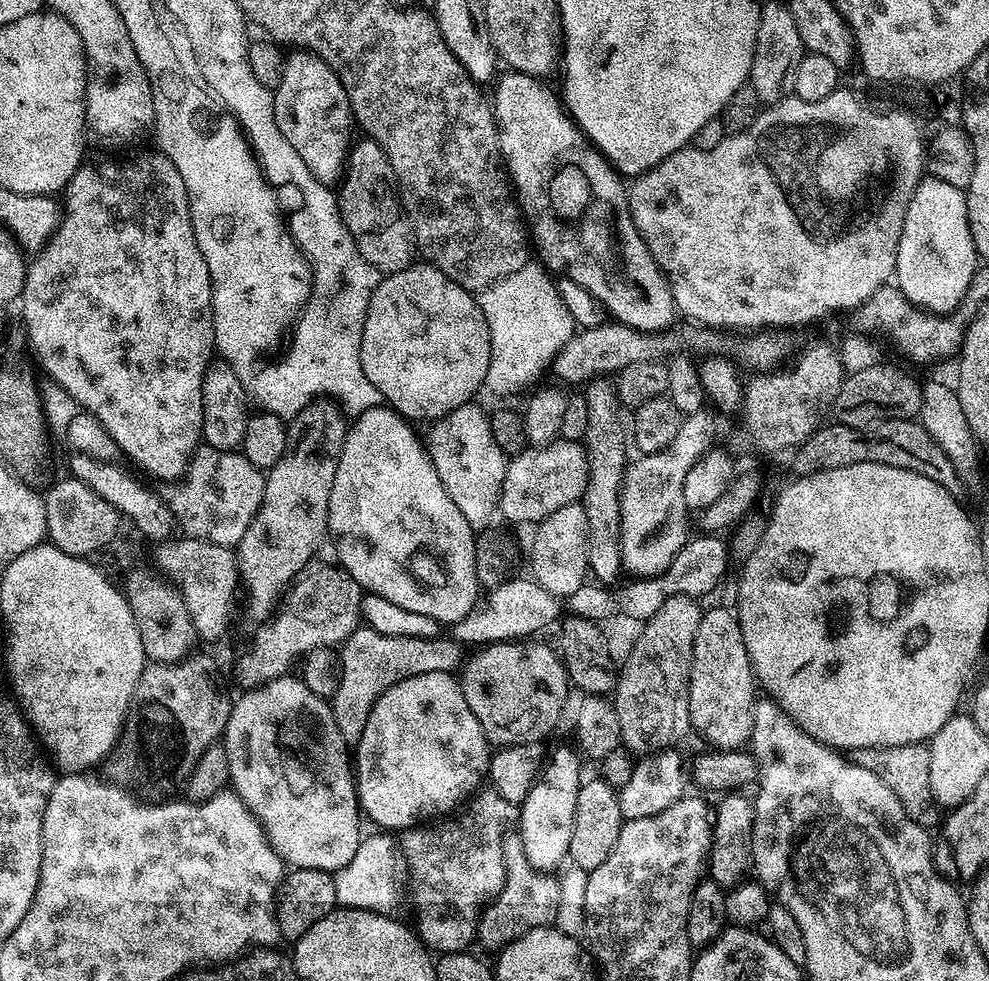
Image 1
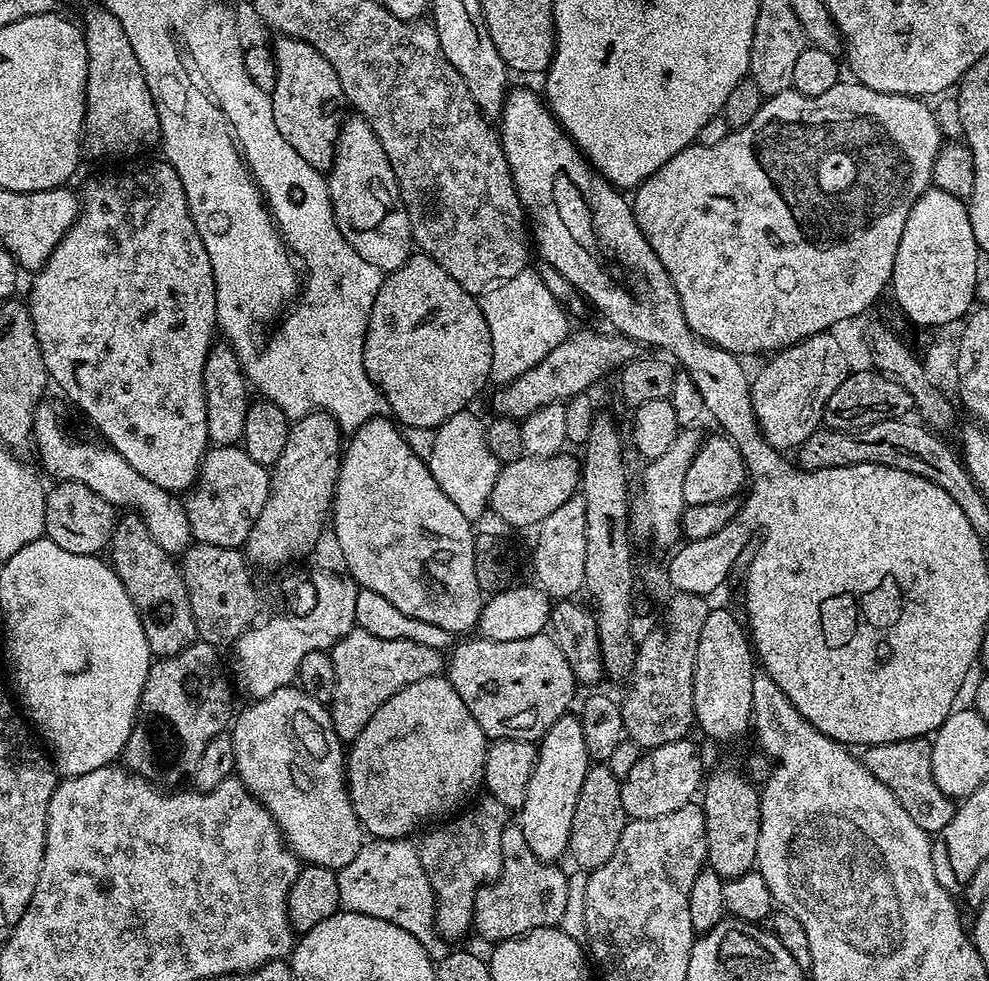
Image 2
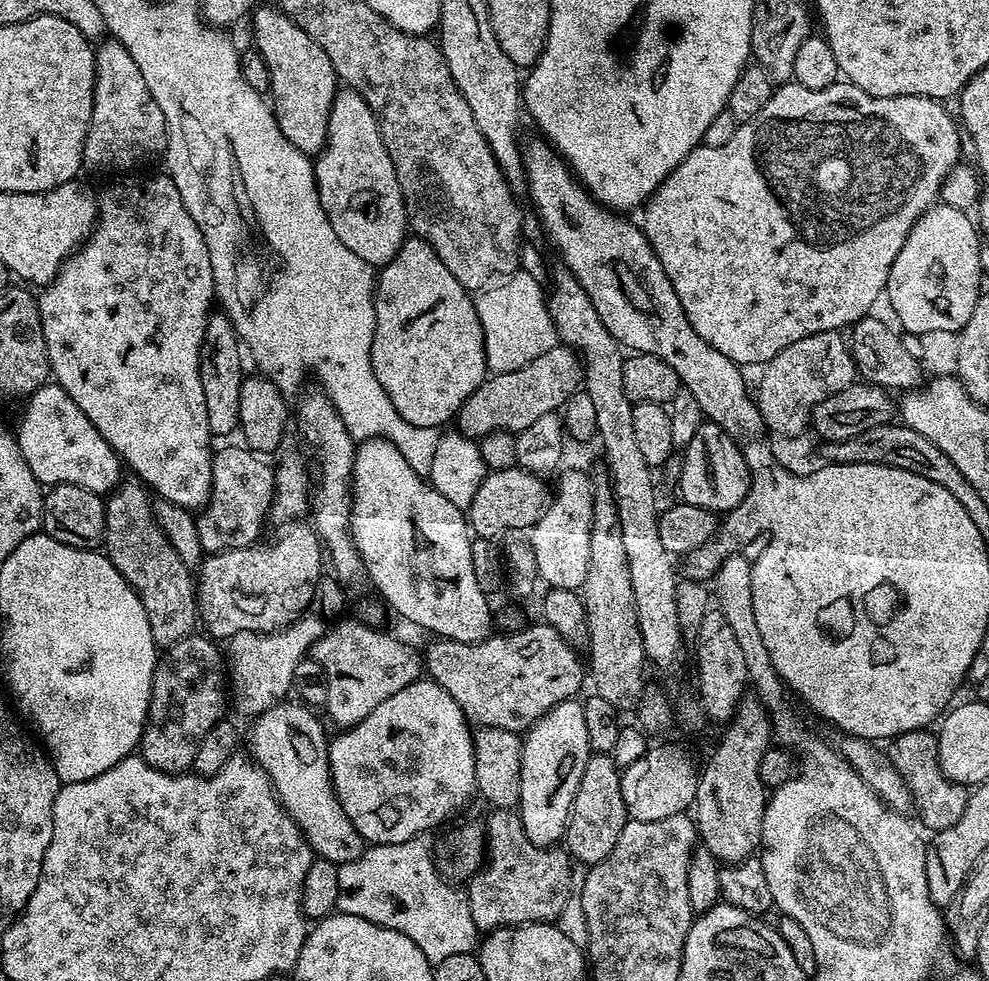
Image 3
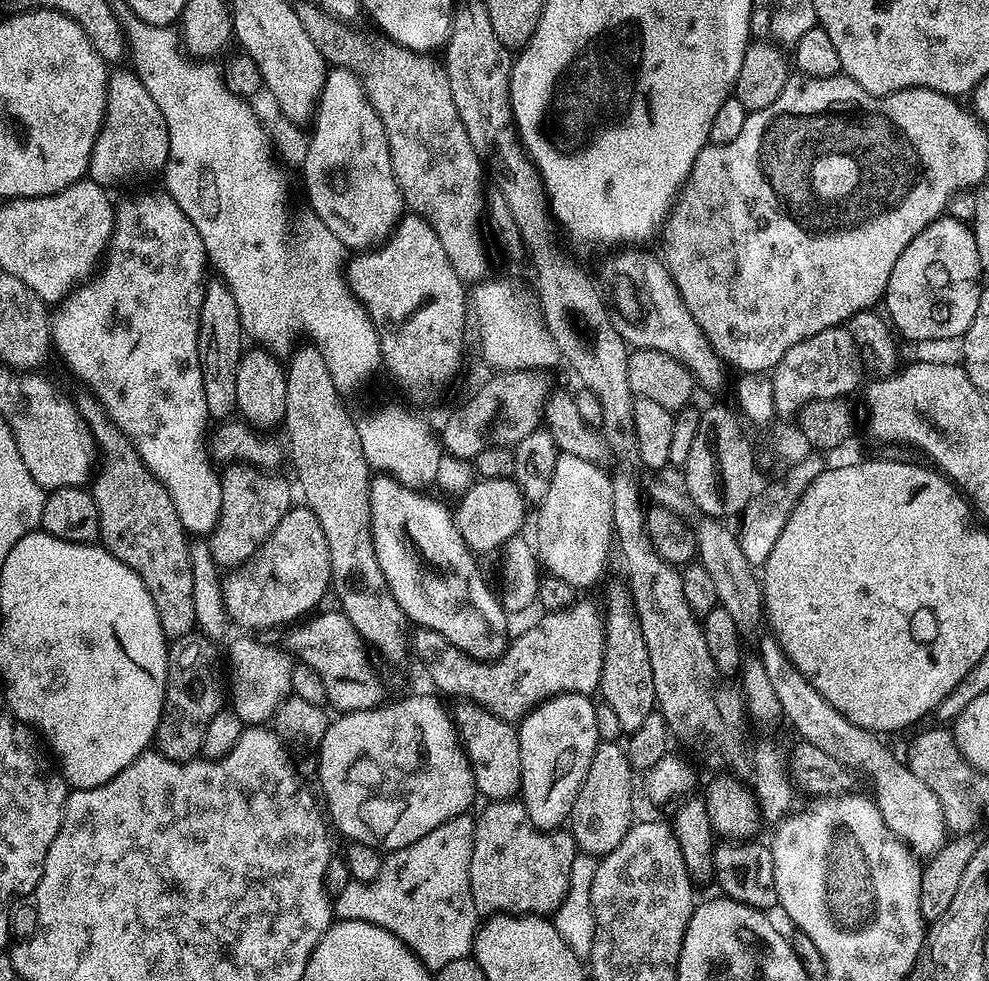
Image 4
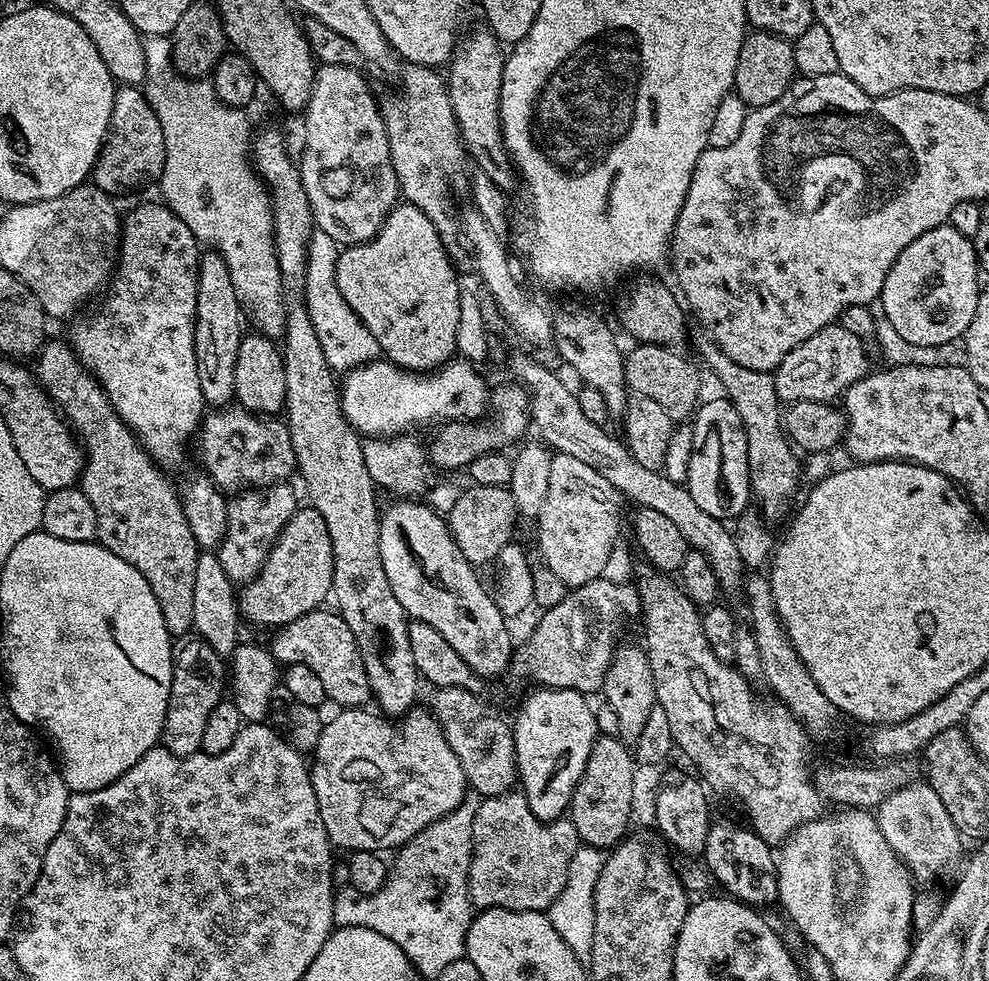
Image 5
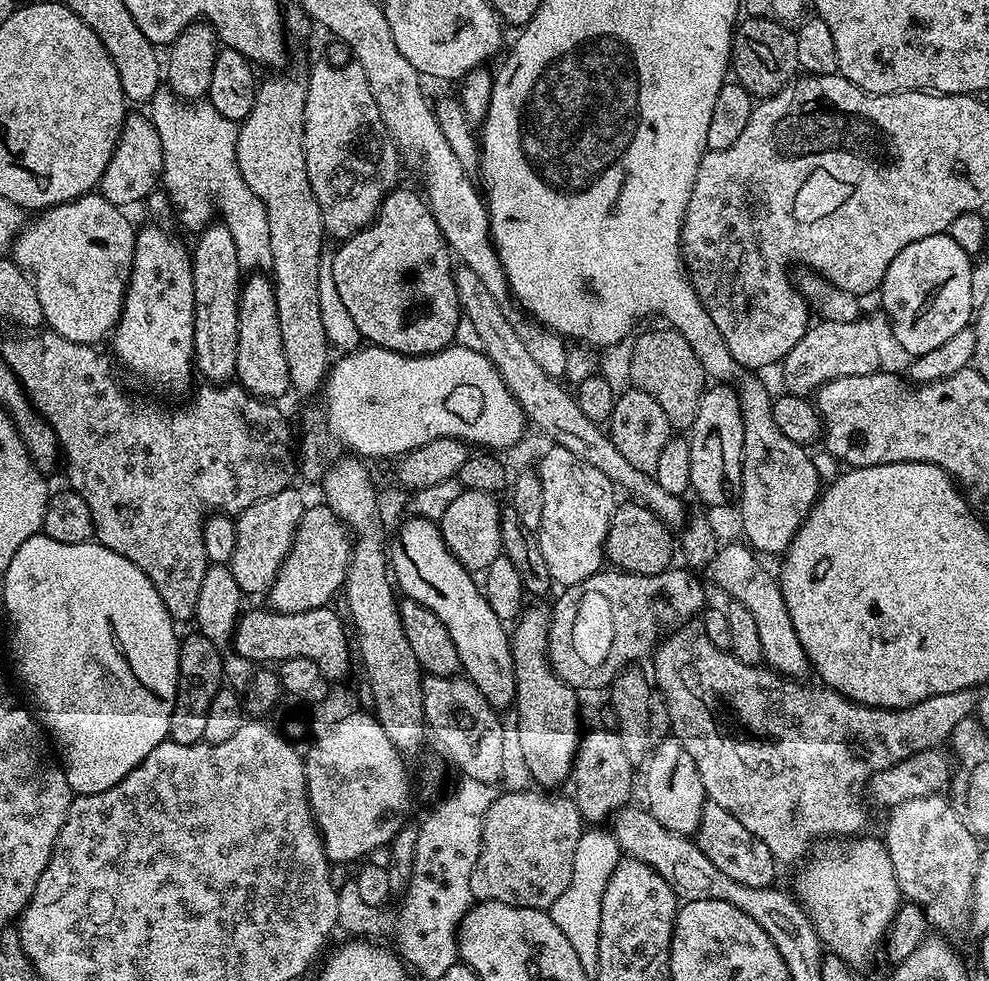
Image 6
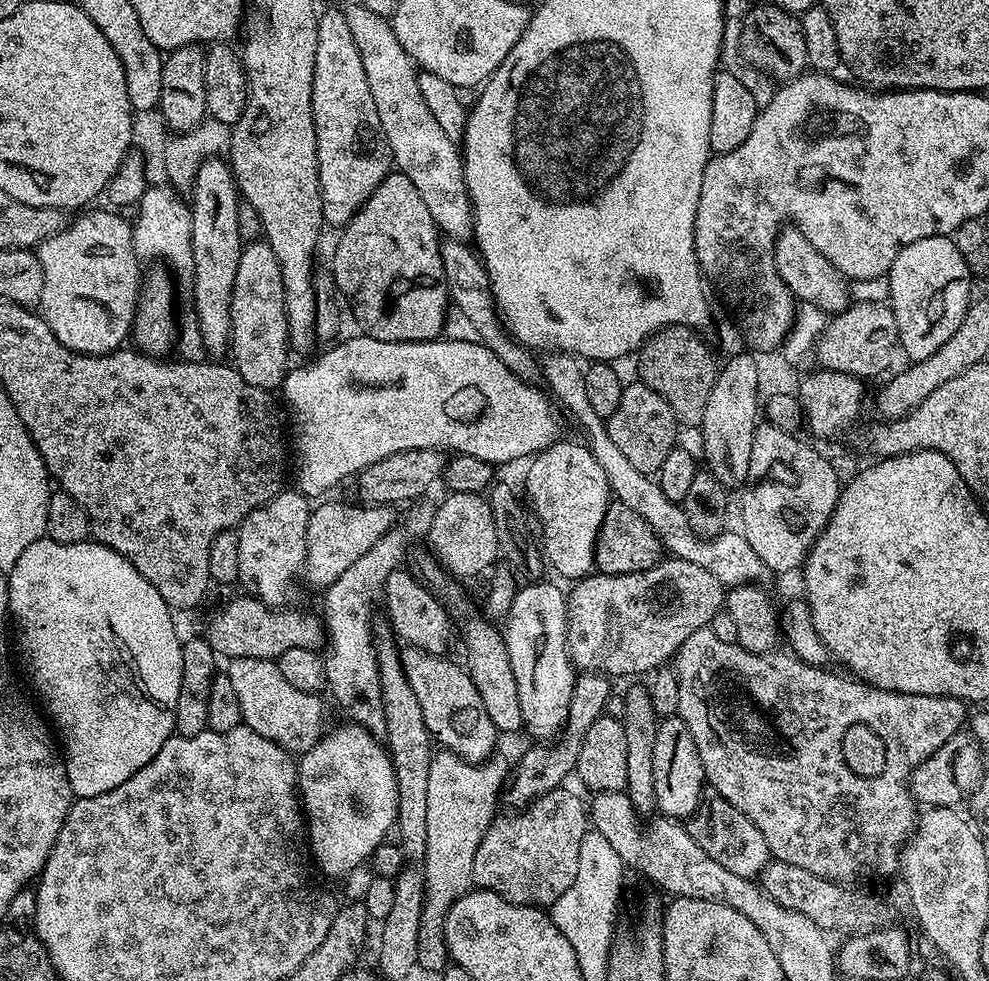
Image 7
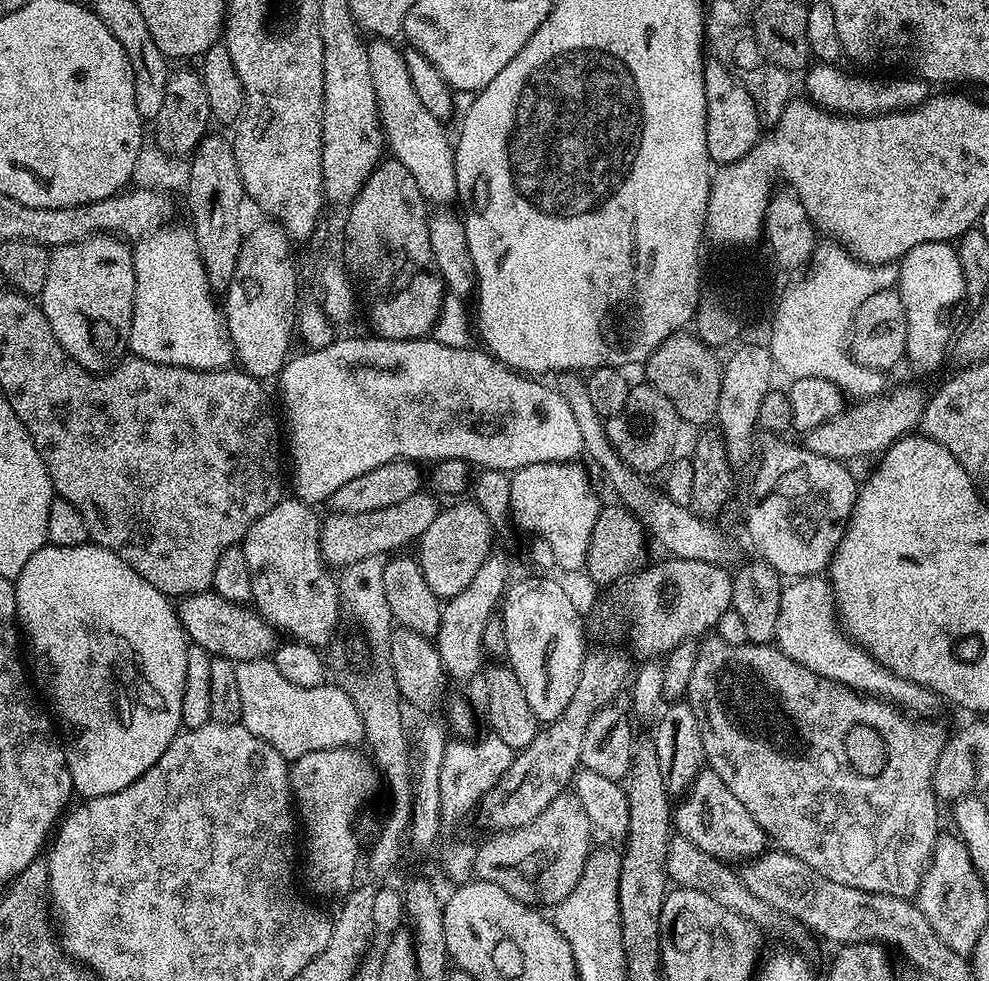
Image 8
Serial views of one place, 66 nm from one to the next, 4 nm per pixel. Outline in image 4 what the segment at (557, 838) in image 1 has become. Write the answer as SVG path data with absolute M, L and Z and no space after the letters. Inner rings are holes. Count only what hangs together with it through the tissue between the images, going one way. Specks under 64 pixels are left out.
M561 692L543 700L519 721L522 774L518 796L536 828L556 830L563 825L560 824L563 820L565 823L571 817L582 778L586 778L586 770L590 770L590 758L594 758L594 750L601 743L594 722L595 713L592 696Z

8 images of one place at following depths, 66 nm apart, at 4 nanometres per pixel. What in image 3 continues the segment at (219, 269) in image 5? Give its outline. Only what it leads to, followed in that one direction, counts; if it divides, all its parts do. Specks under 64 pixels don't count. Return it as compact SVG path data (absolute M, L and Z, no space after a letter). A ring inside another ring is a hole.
M216 310L206 322L206 334L200 347L200 377L202 394L206 394L206 422L213 437L228 436L240 427L238 418L238 398L242 394L242 382L246 375L244 364L240 361L242 343L228 315Z

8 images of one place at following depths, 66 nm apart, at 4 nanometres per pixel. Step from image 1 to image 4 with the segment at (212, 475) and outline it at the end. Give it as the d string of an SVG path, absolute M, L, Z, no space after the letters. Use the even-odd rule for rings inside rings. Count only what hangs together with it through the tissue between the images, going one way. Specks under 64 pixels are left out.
M232 462L227 465L228 469L223 469L220 485L222 486L222 510L220 511L220 517L218 518L218 522L214 526L214 530L207 537L207 543L210 548L210 554L213 555L213 561L218 565L221 569L231 570L241 564L244 563L245 560L249 560L253 554L255 554L259 548L262 546L262 542L267 536L274 530L274 526L278 526L278 522L282 522L282 518L284 515L288 513L289 508L293 507L294 500L292 500L292 488L293 485L290 483L288 485L288 480L284 476L275 476L272 472L259 472L257 465L252 462Z

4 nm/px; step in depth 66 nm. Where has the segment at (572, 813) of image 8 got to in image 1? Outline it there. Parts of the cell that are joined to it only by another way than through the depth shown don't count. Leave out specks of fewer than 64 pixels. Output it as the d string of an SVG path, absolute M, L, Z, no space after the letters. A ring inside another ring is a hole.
M510 834L505 837L502 858L506 866L504 885L495 900L485 908L480 916L478 944L491 954L499 953L507 944L512 944L522 934L535 928L551 928L558 918L559 879L547 872L539 872L526 856L519 835Z

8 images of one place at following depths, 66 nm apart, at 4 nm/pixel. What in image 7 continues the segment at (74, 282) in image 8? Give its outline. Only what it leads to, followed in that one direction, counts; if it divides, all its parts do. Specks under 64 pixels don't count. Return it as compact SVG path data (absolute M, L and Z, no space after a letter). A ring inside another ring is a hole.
M104 208L97 212L81 211L73 224L72 221L65 223L61 232L46 238L35 249L42 266L39 315L43 316L46 326L50 326L54 338L58 338L62 346L87 356L104 356L107 352L115 352L123 345L120 343L124 339L129 339L142 283L142 261L134 250L132 224L124 221L119 211Z

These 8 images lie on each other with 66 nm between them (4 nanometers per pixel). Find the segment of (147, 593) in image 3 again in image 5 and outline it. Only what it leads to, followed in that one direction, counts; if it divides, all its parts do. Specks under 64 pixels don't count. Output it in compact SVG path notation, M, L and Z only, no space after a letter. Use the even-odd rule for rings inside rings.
M49 339L35 357L34 375L44 387L53 404L57 405L68 421L73 433L78 437L84 453L84 467L80 473L78 487L90 498L90 506L94 506L96 515L96 540L106 550L118 554L154 590L154 598L158 598L158 606L162 610L162 618L173 637L183 636L193 631L194 624L194 576L200 552L194 534L190 534L190 526L186 522L186 514L181 493L167 480L165 469L161 468L140 445L135 434L122 422L122 418L114 410L108 395L100 387L87 368L80 365L75 352L67 343Z

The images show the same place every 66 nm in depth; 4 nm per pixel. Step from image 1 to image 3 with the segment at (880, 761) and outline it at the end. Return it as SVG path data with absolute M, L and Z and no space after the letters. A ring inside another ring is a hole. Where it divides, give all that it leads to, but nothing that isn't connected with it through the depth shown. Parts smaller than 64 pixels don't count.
M919 728L895 737L891 741L890 747L892 749L887 749L886 755L906 782L911 803L914 808L916 804L917 810L920 811L921 821L919 820L919 823L925 829L928 827L929 833L932 834L954 826L954 822L958 822L962 818L962 810L966 810L970 792L965 785L956 784L950 778L946 778L946 774L942 774L938 758L937 733Z

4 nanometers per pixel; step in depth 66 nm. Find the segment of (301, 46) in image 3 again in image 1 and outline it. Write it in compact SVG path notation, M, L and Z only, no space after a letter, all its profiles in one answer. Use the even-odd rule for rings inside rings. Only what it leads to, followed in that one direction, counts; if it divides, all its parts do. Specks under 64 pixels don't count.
M292 50L287 53L282 70L282 82L273 91L274 119L282 130L282 135L294 146L302 162L306 162L306 170L318 178L318 182L332 186L344 176L350 149L354 143L354 121L350 98L346 98L346 90L338 78L338 74L322 58L312 52Z

